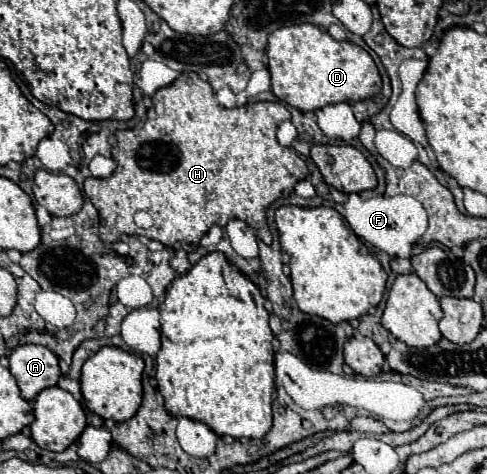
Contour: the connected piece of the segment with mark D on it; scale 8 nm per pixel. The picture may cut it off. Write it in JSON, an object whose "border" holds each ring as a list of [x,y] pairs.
{"border":[[[303,23],[275,29],[267,45],[271,91],[299,111],[315,111],[331,103],[355,103],[381,91],[381,75],[373,57],[359,45],[335,41],[317,25]]]}

